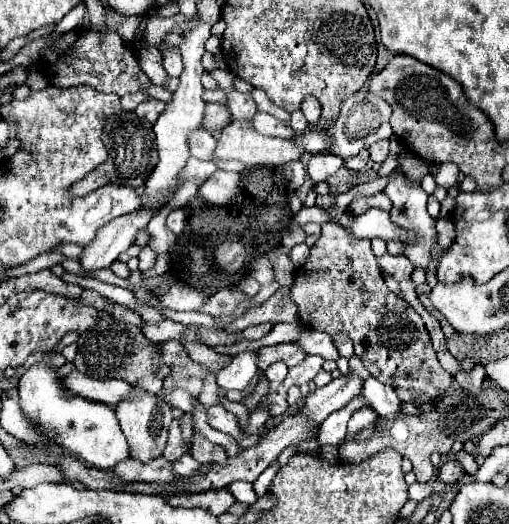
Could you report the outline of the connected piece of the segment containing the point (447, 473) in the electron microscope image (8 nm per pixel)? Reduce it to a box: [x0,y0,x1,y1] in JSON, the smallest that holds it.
[439,458,465,484]

